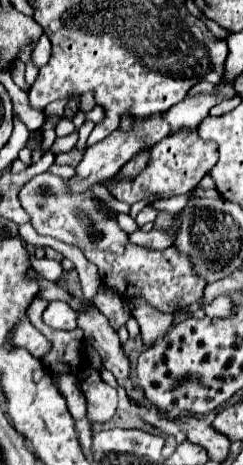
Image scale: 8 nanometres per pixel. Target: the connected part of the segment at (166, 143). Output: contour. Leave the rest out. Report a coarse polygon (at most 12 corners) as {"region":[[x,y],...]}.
{"region":[[180,129],[134,181],[104,181],[128,205],[184,195],[216,165],[214,141]]}

